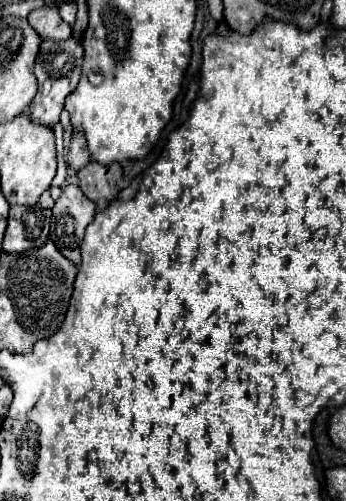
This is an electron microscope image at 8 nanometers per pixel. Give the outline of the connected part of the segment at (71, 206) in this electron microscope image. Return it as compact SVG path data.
M68 185L62 189L60 199L52 207L54 229L50 231L50 239L58 247L58 251L80 267L80 245L84 239L86 225L94 219L96 205L90 201L80 187Z

